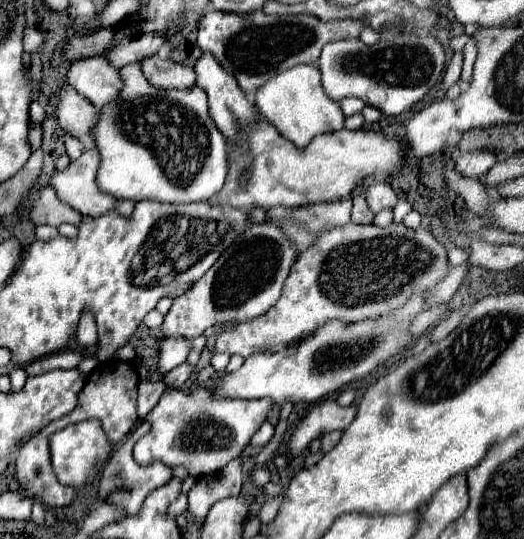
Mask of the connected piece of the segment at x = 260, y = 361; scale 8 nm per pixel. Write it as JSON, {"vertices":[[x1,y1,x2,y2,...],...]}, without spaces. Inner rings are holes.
{"vertices":[[424,293,414,295,404,307,378,321,364,321,356,325,330,321,320,327,312,337,306,337,294,347,286,347,280,353,270,355,252,355,238,371,224,375,212,395,216,399,270,397,274,403,284,403,284,399,314,403,330,391,336,391,354,379,362,379,376,365,396,355,408,343,408,325,422,311,424,297]]}

